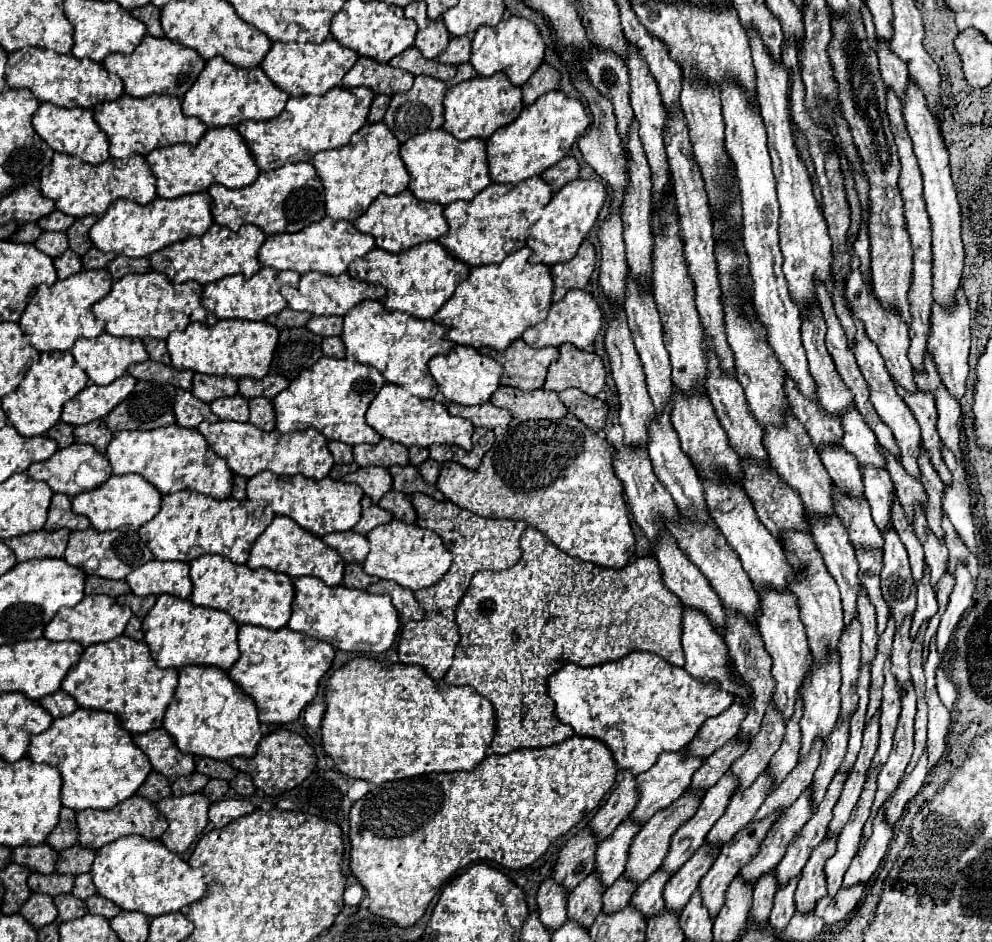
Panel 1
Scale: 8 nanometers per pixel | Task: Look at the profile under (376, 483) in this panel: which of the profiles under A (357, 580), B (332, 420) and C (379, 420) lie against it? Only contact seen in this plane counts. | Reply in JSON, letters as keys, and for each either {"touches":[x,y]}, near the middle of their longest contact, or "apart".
{"A":"apart","B":"apart","C":"apart"}

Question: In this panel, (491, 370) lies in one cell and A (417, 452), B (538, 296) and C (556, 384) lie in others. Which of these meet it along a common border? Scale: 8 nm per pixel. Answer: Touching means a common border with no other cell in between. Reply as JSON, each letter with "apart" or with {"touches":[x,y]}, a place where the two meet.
{"A":"apart","B":{"touches":[467,345]},"C":"apart"}

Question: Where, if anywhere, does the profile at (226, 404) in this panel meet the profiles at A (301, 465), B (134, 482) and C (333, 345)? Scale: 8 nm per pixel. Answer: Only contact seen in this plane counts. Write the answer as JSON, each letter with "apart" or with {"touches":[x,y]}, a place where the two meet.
{"A":{"touches":[234,421]},"B":"apart","C":"apart"}

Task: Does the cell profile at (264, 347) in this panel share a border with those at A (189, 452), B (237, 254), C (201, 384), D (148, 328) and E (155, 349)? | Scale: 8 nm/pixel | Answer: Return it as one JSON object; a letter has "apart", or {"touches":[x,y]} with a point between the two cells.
{"A":"apart","B":"apart","C":{"touches":[217,375]},"D":{"touches":[185,327]},"E":{"touches":[168,352]}}

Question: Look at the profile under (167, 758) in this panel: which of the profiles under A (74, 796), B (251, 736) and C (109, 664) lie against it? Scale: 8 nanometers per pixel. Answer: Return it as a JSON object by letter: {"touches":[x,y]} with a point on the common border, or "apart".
{"A":{"touches":[143,752]},"B":{"touches":[175,743]},"C":{"touches":[147,731]}}

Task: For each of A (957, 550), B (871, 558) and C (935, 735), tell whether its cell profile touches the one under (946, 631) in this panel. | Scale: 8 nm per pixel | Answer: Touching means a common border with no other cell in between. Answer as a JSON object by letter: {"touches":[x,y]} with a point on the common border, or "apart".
{"A":{"touches":[966,568]},"B":"apart","C":{"touches":[935,648]}}

